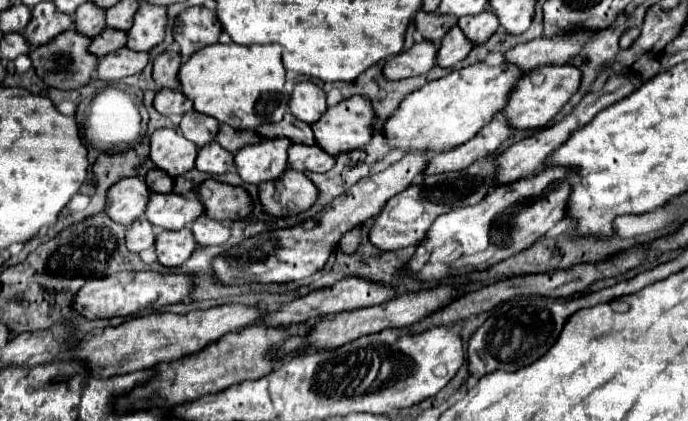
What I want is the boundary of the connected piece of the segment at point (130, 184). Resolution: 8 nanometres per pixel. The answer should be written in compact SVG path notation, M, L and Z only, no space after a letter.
M122 178L108 192L106 214L114 218L114 222L130 226L136 218L146 212L148 200L150 188L144 178Z

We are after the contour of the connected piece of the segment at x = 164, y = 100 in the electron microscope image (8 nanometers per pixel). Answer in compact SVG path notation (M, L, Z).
M160 88L154 100L154 108L164 116L184 116L186 112L192 112L194 106L186 98L182 90L172 88Z

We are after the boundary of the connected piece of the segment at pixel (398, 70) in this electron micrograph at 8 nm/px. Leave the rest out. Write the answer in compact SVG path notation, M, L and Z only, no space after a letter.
M422 40L420 44L414 44L410 50L394 58L388 58L384 64L384 74L390 80L402 80L426 74L434 68L436 58L438 58L438 46L430 40Z

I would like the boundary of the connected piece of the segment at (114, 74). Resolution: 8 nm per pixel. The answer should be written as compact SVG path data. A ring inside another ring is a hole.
M124 46L124 48L118 48L118 50L106 54L98 62L94 78L104 80L104 82L114 82L124 76L138 74L144 70L148 60L150 60L148 52L136 52L136 50L130 50Z

